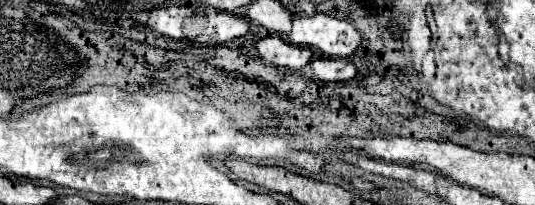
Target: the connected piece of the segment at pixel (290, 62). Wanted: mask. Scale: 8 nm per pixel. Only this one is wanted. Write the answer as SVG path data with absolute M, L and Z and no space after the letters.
M265 37L255 45L259 57L263 59L263 63L267 65L275 65L275 67L287 67L287 69L303 69L313 53L307 47L293 47L291 43L285 43L279 37Z

